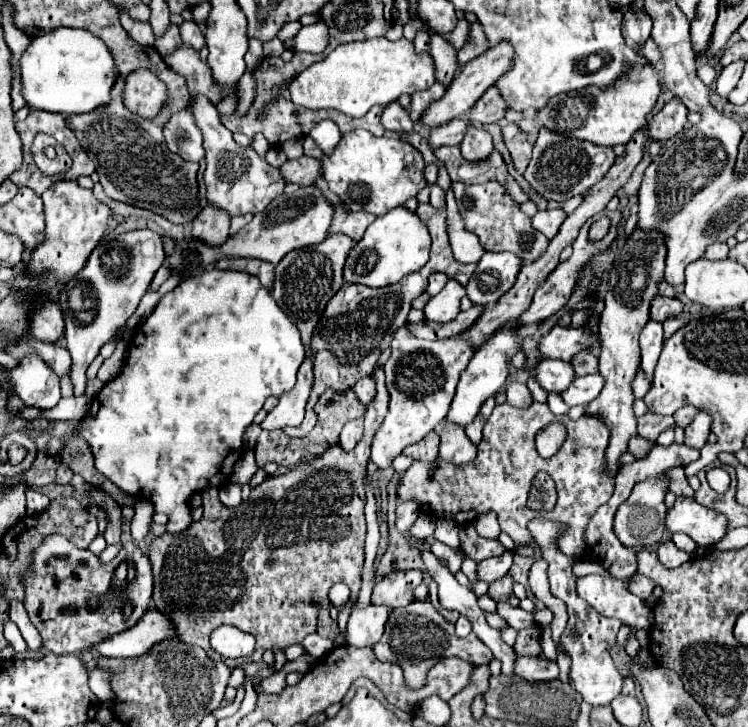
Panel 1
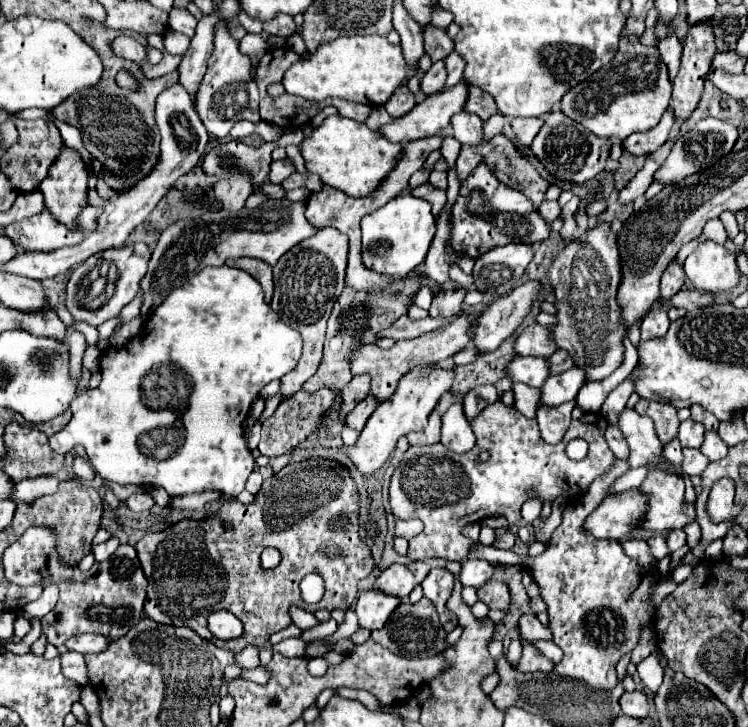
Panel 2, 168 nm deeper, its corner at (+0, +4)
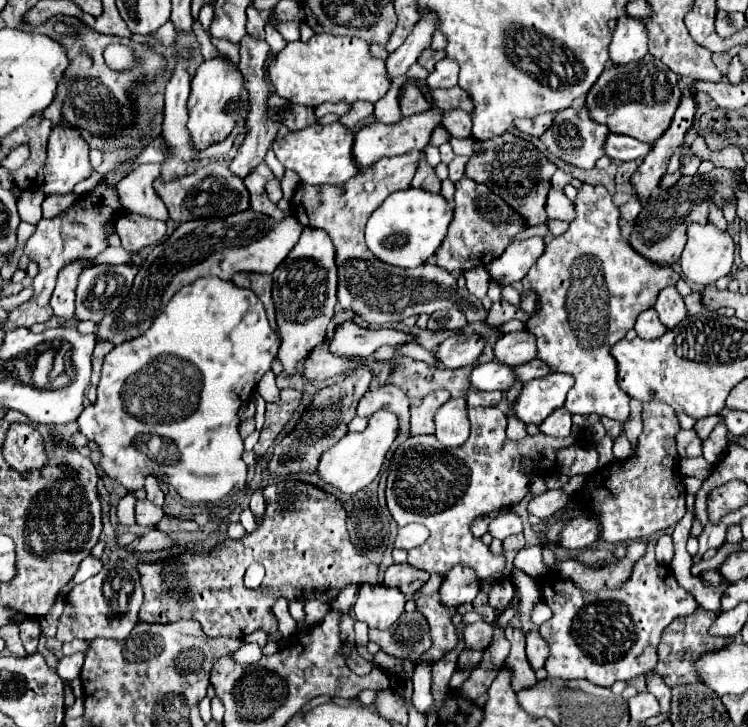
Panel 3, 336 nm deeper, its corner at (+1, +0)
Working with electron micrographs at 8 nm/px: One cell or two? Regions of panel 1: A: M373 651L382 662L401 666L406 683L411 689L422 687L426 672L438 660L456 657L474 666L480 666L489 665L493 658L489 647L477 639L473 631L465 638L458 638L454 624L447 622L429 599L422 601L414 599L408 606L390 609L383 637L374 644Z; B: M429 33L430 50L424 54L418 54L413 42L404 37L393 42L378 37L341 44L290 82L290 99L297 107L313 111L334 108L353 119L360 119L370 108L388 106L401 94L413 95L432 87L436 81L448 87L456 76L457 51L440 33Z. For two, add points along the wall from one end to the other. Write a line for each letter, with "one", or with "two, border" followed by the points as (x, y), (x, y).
A: one
B: two, border (427, 52), (427, 55), (432, 60), (436, 80)

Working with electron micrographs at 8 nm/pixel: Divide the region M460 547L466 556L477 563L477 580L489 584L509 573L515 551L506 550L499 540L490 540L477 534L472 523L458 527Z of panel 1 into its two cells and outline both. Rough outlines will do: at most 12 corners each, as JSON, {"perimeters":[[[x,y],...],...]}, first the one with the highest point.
{"perimeters":[[[472,523],[458,527],[460,547],[478,563],[506,552],[499,540],[477,534]],[[515,551],[477,563],[477,580],[489,584],[509,573]]]}

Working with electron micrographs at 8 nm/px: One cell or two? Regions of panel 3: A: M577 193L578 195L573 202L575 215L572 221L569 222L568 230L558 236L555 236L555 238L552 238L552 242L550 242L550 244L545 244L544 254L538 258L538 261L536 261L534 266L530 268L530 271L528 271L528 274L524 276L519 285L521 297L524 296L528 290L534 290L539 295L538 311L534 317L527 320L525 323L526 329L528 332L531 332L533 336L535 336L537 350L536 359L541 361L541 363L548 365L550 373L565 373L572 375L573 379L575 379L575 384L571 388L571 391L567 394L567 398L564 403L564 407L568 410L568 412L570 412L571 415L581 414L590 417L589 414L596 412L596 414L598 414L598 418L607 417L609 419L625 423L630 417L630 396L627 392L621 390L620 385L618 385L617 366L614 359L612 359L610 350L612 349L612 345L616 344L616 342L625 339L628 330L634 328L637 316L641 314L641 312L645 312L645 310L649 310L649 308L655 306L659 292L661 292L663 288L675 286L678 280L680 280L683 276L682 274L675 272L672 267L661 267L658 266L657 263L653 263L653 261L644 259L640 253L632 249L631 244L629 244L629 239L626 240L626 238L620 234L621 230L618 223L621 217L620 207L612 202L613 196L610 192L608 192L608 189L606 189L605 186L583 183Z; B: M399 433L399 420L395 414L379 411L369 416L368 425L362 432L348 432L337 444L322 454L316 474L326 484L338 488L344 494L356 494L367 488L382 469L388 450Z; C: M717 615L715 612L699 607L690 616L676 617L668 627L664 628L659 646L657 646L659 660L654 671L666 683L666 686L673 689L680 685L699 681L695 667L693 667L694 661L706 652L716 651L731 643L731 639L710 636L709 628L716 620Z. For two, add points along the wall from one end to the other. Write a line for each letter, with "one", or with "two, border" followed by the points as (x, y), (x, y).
A: one
B: one
C: one

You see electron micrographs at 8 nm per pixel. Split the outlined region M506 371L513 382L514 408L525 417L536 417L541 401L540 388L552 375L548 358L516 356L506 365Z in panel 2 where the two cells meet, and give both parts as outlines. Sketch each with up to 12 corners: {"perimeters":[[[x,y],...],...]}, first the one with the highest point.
{"perimeters":[[[516,356],[506,365],[513,383],[540,389],[548,358]],[[513,383],[514,408],[525,417],[536,417],[541,390]]]}

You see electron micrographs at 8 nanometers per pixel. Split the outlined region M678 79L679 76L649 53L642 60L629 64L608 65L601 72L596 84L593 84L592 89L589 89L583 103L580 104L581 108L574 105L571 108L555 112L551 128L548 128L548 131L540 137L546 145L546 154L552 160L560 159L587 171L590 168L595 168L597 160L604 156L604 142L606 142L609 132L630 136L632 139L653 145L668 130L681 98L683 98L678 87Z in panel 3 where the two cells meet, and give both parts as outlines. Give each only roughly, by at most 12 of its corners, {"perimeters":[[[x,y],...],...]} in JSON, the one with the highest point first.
{"perimeters":[[[647,53],[608,65],[583,104],[609,132],[653,145],[683,98]],[[583,103],[555,112],[541,141],[552,160],[587,171],[609,128]]]}

